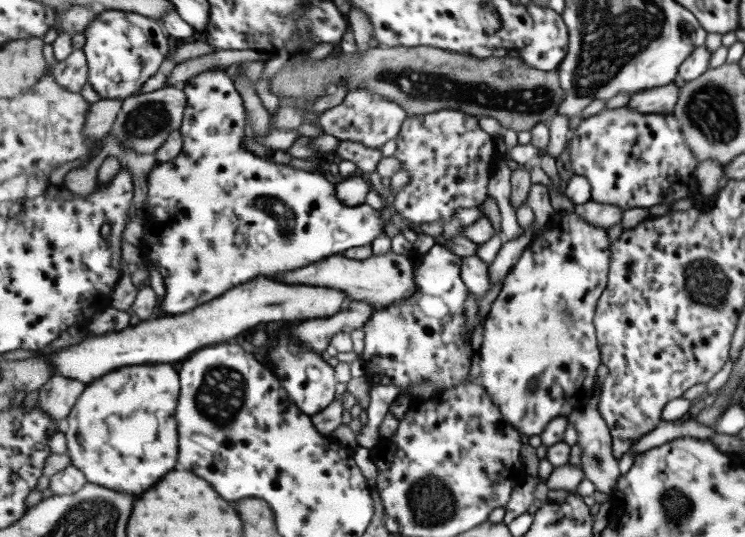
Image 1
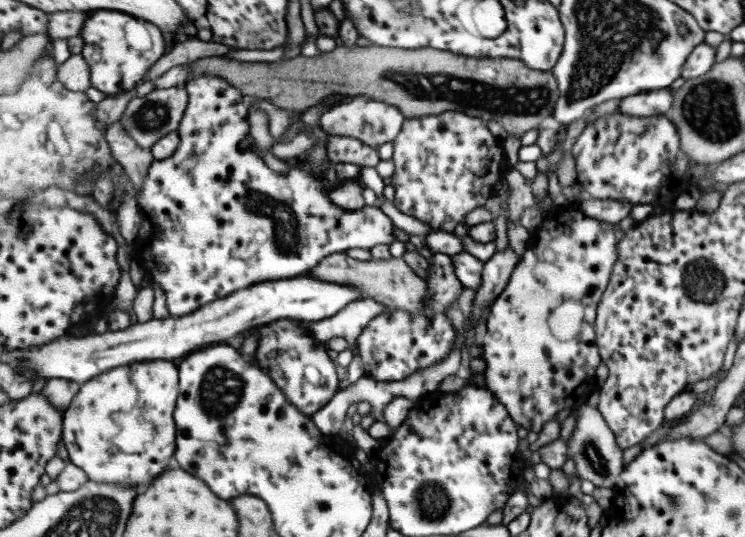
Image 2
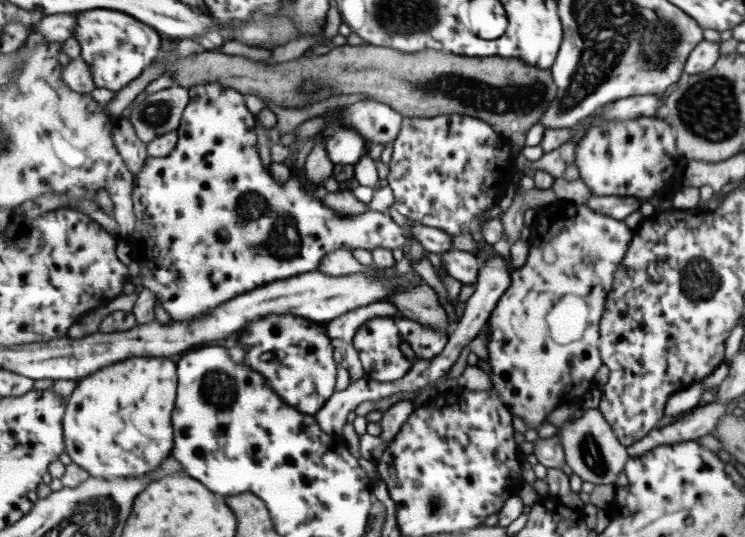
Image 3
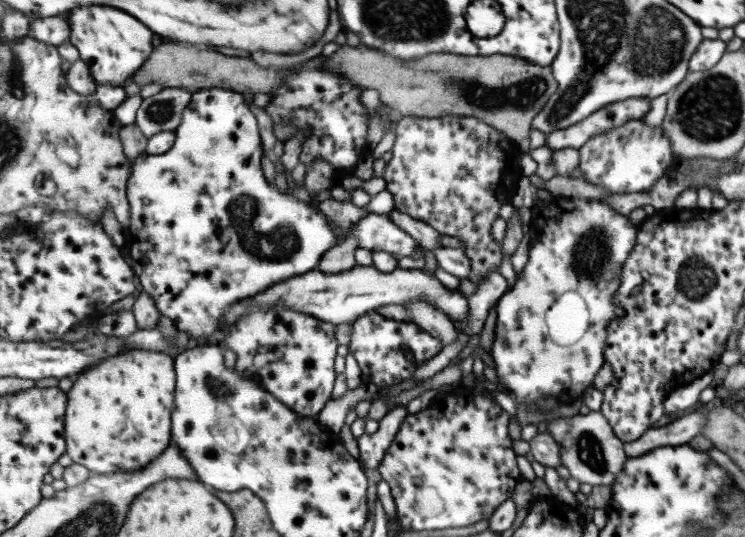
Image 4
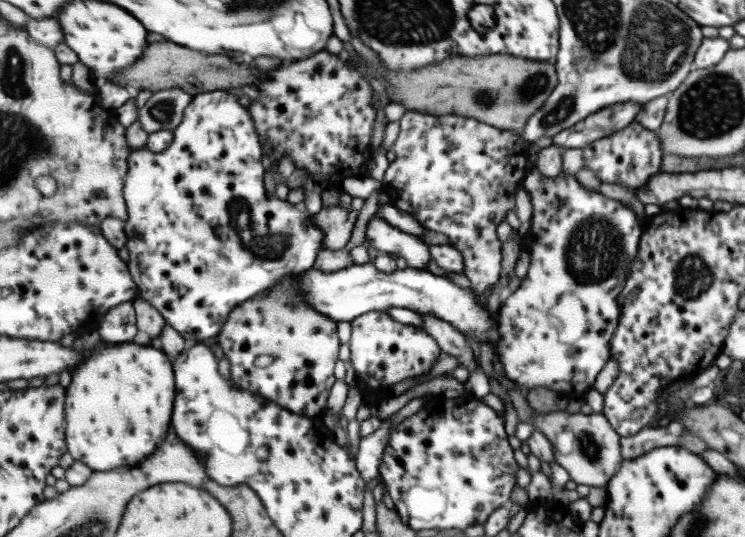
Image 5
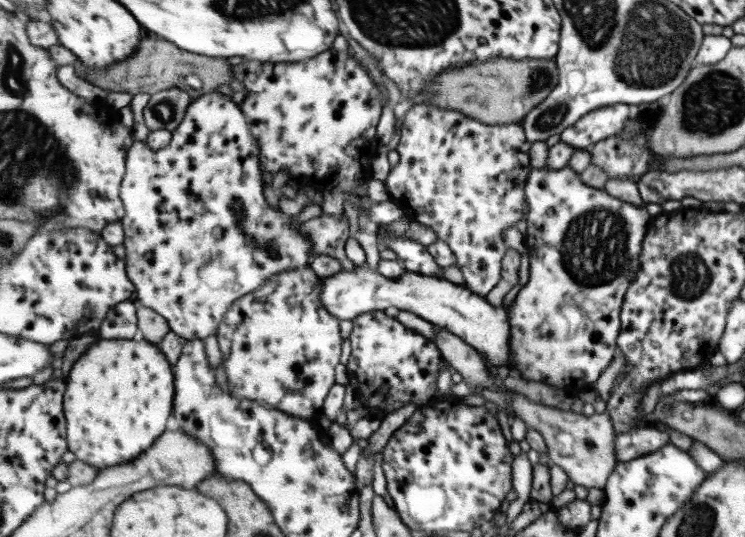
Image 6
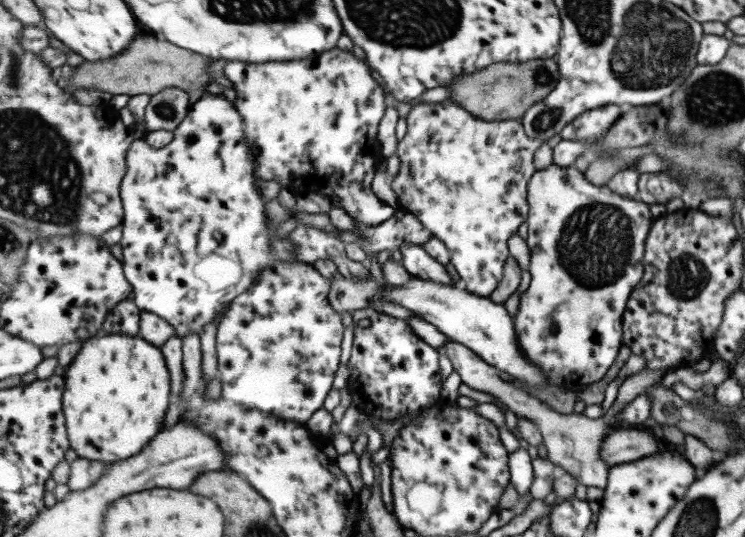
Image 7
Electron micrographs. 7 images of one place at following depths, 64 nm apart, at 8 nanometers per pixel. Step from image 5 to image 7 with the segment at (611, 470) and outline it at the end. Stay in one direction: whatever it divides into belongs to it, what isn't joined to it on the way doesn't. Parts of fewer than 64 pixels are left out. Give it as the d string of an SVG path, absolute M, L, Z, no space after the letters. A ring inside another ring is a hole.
M448 340L445 346L442 346L446 356L451 360L454 371L460 375L461 382L473 390L487 392L500 399L510 410L518 417L527 417L530 421L540 427L544 436L544 443L547 445L549 458L559 467L560 471L576 476L579 484L585 486L595 486L603 491L608 487L608 478L610 468L600 455L603 441L617 428L613 423L616 420L616 414L627 403L635 397L645 393L647 388L653 384L662 384L666 371L645 370L626 377L617 389L615 399L611 406L598 419L587 418L581 413L572 412L570 414L561 414L551 409L549 404L535 398L522 387L511 383L509 380L503 381L499 376L499 370L490 366L486 360L483 360L473 349L465 346L456 340Z

